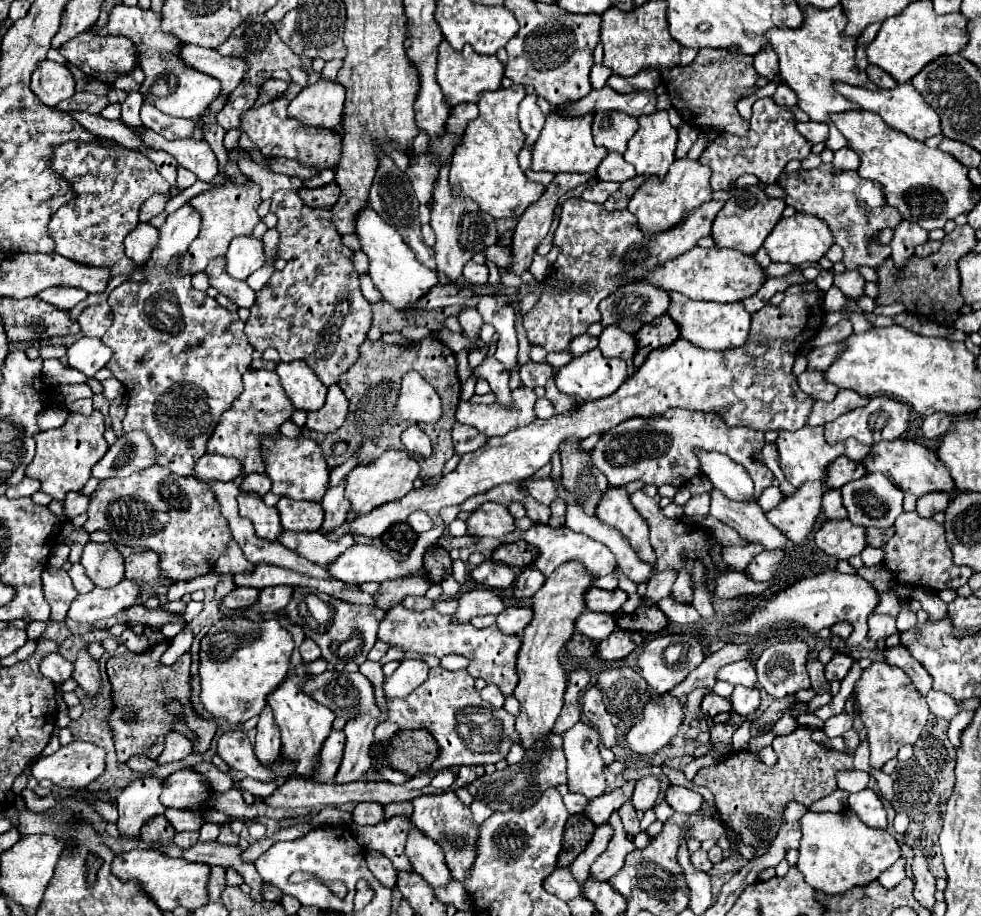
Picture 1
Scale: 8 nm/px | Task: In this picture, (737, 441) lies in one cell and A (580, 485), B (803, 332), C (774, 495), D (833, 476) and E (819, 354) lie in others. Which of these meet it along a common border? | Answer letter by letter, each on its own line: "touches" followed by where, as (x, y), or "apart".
A: touches (598, 469)
B: touches (690, 410)
C: touches (762, 491)
D: apart
E: apart

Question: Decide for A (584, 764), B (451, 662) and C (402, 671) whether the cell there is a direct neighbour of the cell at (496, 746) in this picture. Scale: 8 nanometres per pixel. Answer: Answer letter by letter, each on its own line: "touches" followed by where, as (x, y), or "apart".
A: apart
B: touches (452, 670)
C: touches (412, 691)

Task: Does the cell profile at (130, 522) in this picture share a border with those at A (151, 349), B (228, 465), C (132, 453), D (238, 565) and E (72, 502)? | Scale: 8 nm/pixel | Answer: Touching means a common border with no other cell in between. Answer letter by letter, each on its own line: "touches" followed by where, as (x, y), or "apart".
A: touches (172, 471)
B: touches (199, 480)
C: touches (128, 475)
D: touches (222, 554)
E: touches (87, 504)

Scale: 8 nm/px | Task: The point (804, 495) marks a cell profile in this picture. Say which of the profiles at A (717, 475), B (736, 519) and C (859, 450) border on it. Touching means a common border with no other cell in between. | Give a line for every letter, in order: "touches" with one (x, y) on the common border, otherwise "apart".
A: apart
B: touches (777, 527)
C: apart

